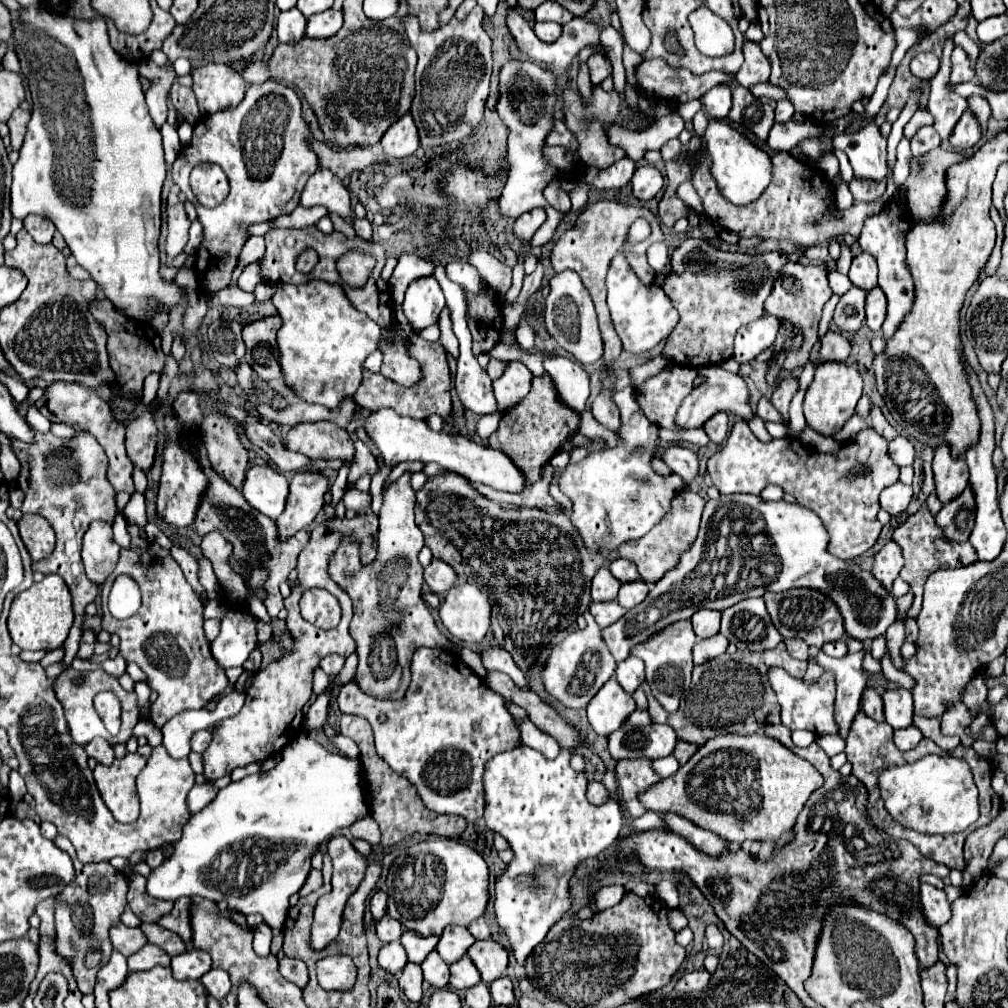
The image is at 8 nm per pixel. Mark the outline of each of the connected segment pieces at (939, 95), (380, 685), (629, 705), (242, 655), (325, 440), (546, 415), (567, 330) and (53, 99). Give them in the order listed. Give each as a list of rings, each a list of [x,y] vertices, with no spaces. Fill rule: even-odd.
[[[948,37],[944,41],[944,47],[942,47],[940,71],[930,81],[928,111],[934,115],[934,127],[940,133],[942,141],[948,139],[954,125],[958,123],[958,119],[968,108],[966,98],[955,93],[948,93],[948,89],[946,89],[946,83],[950,79],[950,69],[952,69],[952,61],[950,61],[952,49],[954,49],[954,41]]]
[[[404,473],[400,479],[396,479],[388,491],[384,493],[384,505],[380,511],[380,533],[378,533],[378,555],[370,565],[354,565],[354,569],[346,569],[342,573],[336,573],[334,579],[342,589],[348,591],[352,603],[354,603],[354,619],[350,623],[350,635],[356,639],[356,651],[358,651],[358,671],[356,679],[358,685],[378,699],[392,699],[398,696],[398,700],[404,697],[408,687],[403,687],[402,671],[406,665],[410,665],[410,657],[418,647],[448,647],[450,641],[444,633],[438,631],[434,625],[434,619],[430,615],[430,609],[426,601],[420,597],[420,587],[424,583],[422,579],[422,565],[418,563],[418,551],[424,545],[422,531],[414,523],[414,491],[408,485],[410,477]]]
[[[614,677],[606,681],[606,685],[592,697],[592,701],[586,707],[592,729],[604,737],[616,731],[634,709],[636,703],[632,695],[626,693]]]
[[[228,611],[222,619],[220,635],[212,641],[210,651],[222,669],[240,667],[256,647],[256,619],[242,611]]]
[[[332,421],[300,423],[292,427],[286,435],[286,447],[290,451],[302,453],[310,459],[342,459],[350,461],[354,457],[354,441],[346,429]]]
[[[550,375],[534,377],[530,393],[516,407],[512,407],[510,411],[504,413],[500,427],[496,433],[490,435],[488,445],[492,449],[504,451],[526,473],[528,481],[534,483],[540,477],[542,465],[558,451],[558,447],[564,441],[568,441],[568,437],[572,433],[576,433],[578,423],[580,423],[580,415],[558,401],[558,393],[552,385]],[[554,439],[556,439],[556,443],[554,443]]]
[[[566,269],[550,277],[550,295],[544,301],[544,321],[546,321],[546,331],[558,341],[558,345],[568,353],[572,353],[576,361],[580,361],[582,365],[596,363],[602,359],[604,341],[596,323],[594,303],[576,271]]]
[[[54,15],[54,17],[20,17],[18,27],[14,27],[14,47],[22,63],[22,75],[28,79],[28,87],[32,93],[34,109],[32,109],[32,119],[28,123],[28,133],[24,137],[24,145],[20,149],[20,159],[14,165],[14,181],[12,181],[12,203],[10,211],[14,219],[26,219],[28,215],[42,215],[50,219],[56,229],[62,233],[66,245],[70,247],[72,255],[76,257],[78,265],[82,265],[94,281],[104,289],[106,297],[114,303],[114,307],[128,317],[134,319],[152,319],[156,313],[158,305],[168,305],[174,307],[180,301],[180,295],[184,295],[184,289],[178,287],[174,281],[162,281],[158,269],[160,269],[160,259],[158,259],[158,235],[160,235],[160,191],[162,183],[166,177],[166,163],[164,163],[164,153],[162,153],[162,137],[160,131],[154,129],[154,123],[150,121],[146,103],[144,103],[144,91],[140,85],[140,75],[136,65],[124,63],[124,59],[110,47],[108,43],[108,31],[104,19],[94,19],[94,21],[70,21],[64,15]]]

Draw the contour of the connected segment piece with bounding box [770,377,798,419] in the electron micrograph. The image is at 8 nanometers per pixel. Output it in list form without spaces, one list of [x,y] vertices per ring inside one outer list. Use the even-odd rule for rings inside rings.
[[[786,377],[776,385],[776,389],[770,397],[772,405],[780,411],[780,415],[784,419],[788,419],[788,405],[796,393],[798,393],[798,377]]]

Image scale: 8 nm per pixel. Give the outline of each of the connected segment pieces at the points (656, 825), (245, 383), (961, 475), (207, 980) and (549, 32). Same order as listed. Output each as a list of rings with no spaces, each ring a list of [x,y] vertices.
[[[646,813],[646,815],[642,815],[642,817],[638,817],[638,819],[634,819],[634,817],[628,817],[626,819],[626,823],[628,825],[632,825],[636,831],[650,831],[650,829],[664,829],[664,821],[656,815],[656,813]]]
[[[242,361],[240,365],[234,367],[234,371],[238,373],[238,383],[244,389],[244,393],[252,393],[252,389],[250,389],[250,385],[252,385],[252,367],[246,361]]]
[[[940,445],[934,455],[934,481],[936,481],[936,495],[940,503],[950,503],[954,497],[960,497],[960,493],[968,485],[968,473],[966,473],[966,461],[958,459],[954,461],[950,457],[948,445]]]
[[[210,969],[200,981],[202,981],[202,985],[206,987],[206,991],[208,991],[212,997],[216,997],[218,1001],[224,999],[224,997],[230,993],[230,989],[232,989],[232,983],[230,983],[228,973],[222,971],[222,969]]]
[[[536,23],[534,25],[534,33],[536,33],[536,37],[540,41],[554,43],[562,33],[562,25],[558,25],[558,23]]]

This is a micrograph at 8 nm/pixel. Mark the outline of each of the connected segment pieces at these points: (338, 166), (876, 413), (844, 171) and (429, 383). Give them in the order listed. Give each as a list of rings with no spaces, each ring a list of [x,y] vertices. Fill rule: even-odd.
[[[310,139],[308,145],[318,155],[318,167],[330,169],[338,179],[346,179],[354,169],[364,169],[372,163],[384,163],[382,151],[374,147],[350,147],[334,151],[332,147],[316,139]]]
[[[872,405],[872,409],[870,409],[870,417],[872,417],[872,429],[874,429],[878,435],[882,435],[884,439],[892,441],[892,439],[898,435],[896,429],[890,427],[890,423],[884,419],[882,411],[880,411],[876,405]]]
[[[834,150],[834,154],[838,158],[841,177],[844,181],[851,181],[854,177],[852,166],[847,155],[842,150]]]
[[[410,337],[408,339],[408,353],[410,357],[414,357],[420,363],[420,371],[422,371],[422,381],[418,381],[418,385],[412,387],[404,387],[398,385],[390,379],[386,379],[382,373],[372,373],[372,371],[364,371],[364,381],[356,391],[356,403],[360,407],[366,407],[370,411],[380,411],[384,407],[394,409],[396,413],[403,416],[412,417],[414,419],[427,419],[432,414],[438,414],[444,419],[444,431],[456,435],[456,423],[454,423],[454,409],[452,409],[452,399],[450,399],[450,369],[446,363],[446,351],[440,343],[430,343],[424,341],[422,337]]]

